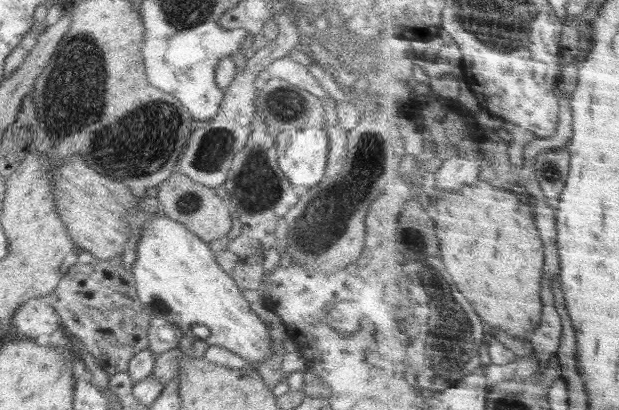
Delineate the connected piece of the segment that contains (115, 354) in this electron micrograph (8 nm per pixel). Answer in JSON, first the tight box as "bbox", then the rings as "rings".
{"bbox":[48,250,150,375],"rings":[[[87,250],[78,253],[77,262],[62,272],[62,277],[56,288],[48,297],[53,302],[55,313],[61,318],[61,325],[67,337],[76,337],[85,345],[87,352],[95,358],[108,375],[126,372],[129,362],[143,350],[149,348],[150,312],[143,307],[137,297],[133,275],[123,264],[122,256],[117,255],[112,260],[96,259]]]}

